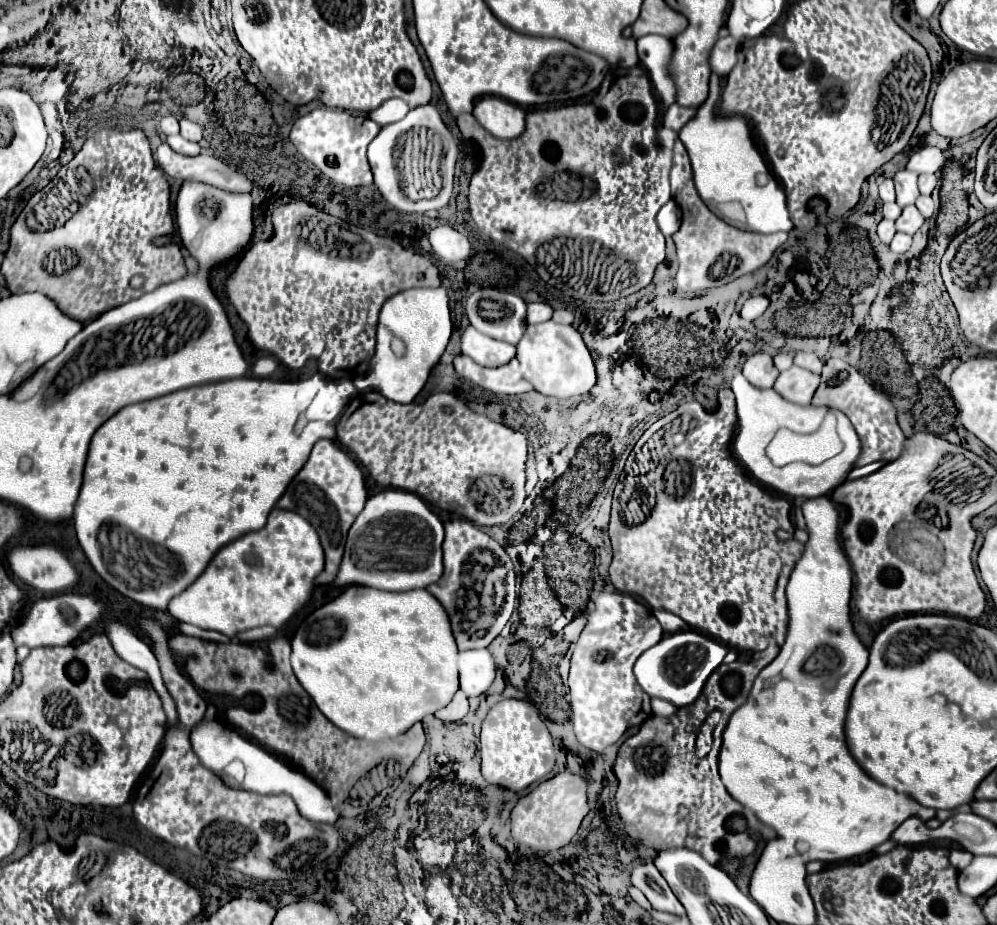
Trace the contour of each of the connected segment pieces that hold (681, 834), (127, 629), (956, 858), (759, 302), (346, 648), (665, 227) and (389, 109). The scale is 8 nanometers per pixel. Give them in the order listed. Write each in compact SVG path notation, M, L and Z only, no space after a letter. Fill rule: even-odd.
M773 641L765 651L761 651L761 667L755 661L735 661L729 665L719 665L719 669L707 679L705 691L699 695L699 699L683 709L679 709L677 715L671 717L649 717L639 733L635 733L633 737L625 739L619 755L617 755L617 763L615 763L615 775L619 779L619 787L617 787L617 811L621 815L621 821L625 825L625 831L631 839L653 847L657 851L667 849L667 847L687 847L697 851L703 859L707 859L709 863L723 863L727 859L743 859L747 855L751 855L757 849L759 839L769 841L775 839L775 831L767 825L763 825L747 807L743 807L741 803L737 803L725 789L725 785L719 779L717 773L717 745L711 749L711 753L703 759L697 757L695 753L695 737L697 731L701 727L701 723L705 721L705 717L713 711L719 709L723 713L721 717L721 733L731 717L731 713L741 707L749 693L751 693L751 685L755 681L755 677L759 675L759 671L769 665L777 653L779 653L779 645Z
M117 619L109 621L105 625L105 635L111 641L115 653L123 661L127 661L129 665L133 665L133 667L137 667L137 669L141 669L149 675L155 691L159 693L159 697L163 701L163 707L165 707L165 713L167 713L167 725L173 727L179 721L177 711L175 711L175 703L171 701L169 693L165 691L165 685L161 681L161 673L159 673L159 663L157 663L157 657L151 651L151 647L125 621L117 621Z
M954 849L949 854L949 861L951 865L955 867L955 869L959 869L959 871L967 867L972 859L973 855L966 850L962 851Z
M749 297L741 309L741 317L747 321L755 321L757 317L761 317L765 313L765 309L769 307L769 299L767 297Z
M361 585L347 587L339 597L315 609L295 631L291 661L295 677L319 711L341 731L365 741L385 741L405 733L425 715L445 707L459 689L457 645L447 613L425 589L391 593Z
M671 199L669 203L665 203L661 207L661 211L657 213L657 225L661 229L663 235L673 235L677 229L679 229L679 223L681 223L681 209L679 205Z
M391 99L387 103L381 105L381 109L375 109L369 113L371 119L375 119L379 125L385 125L385 123L395 123L395 121L401 121L405 115L409 113L409 107L399 101L399 99Z

